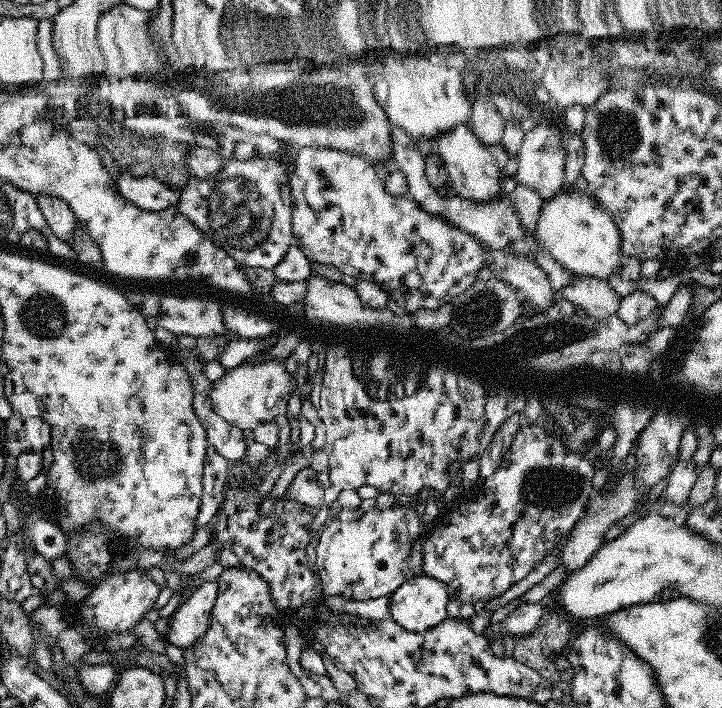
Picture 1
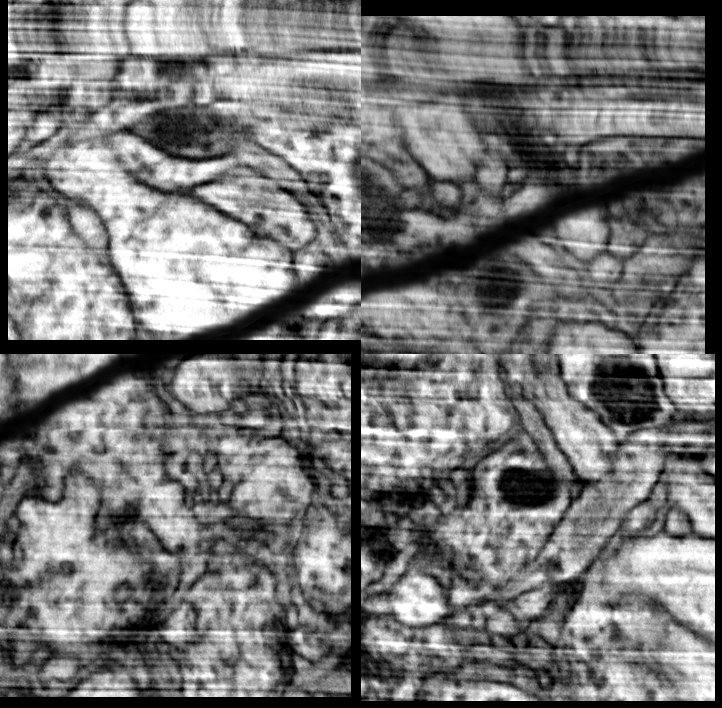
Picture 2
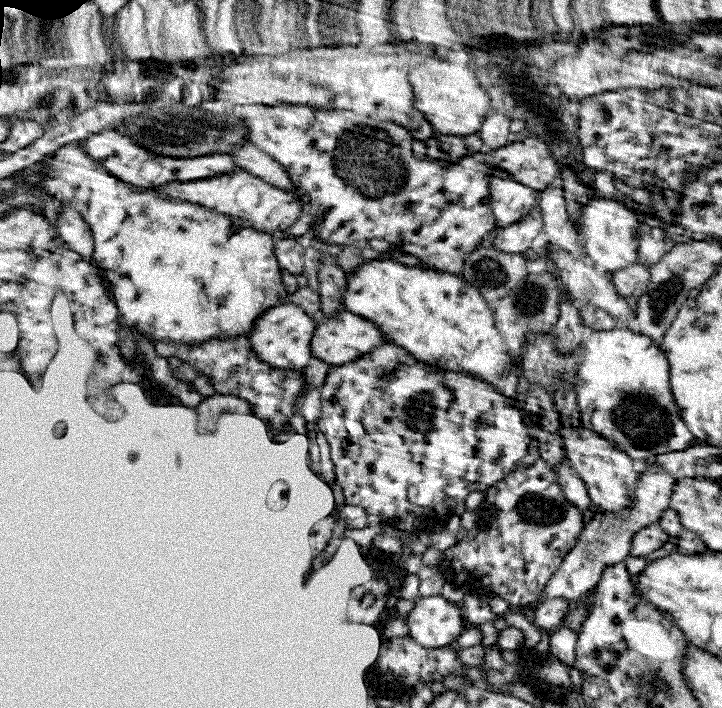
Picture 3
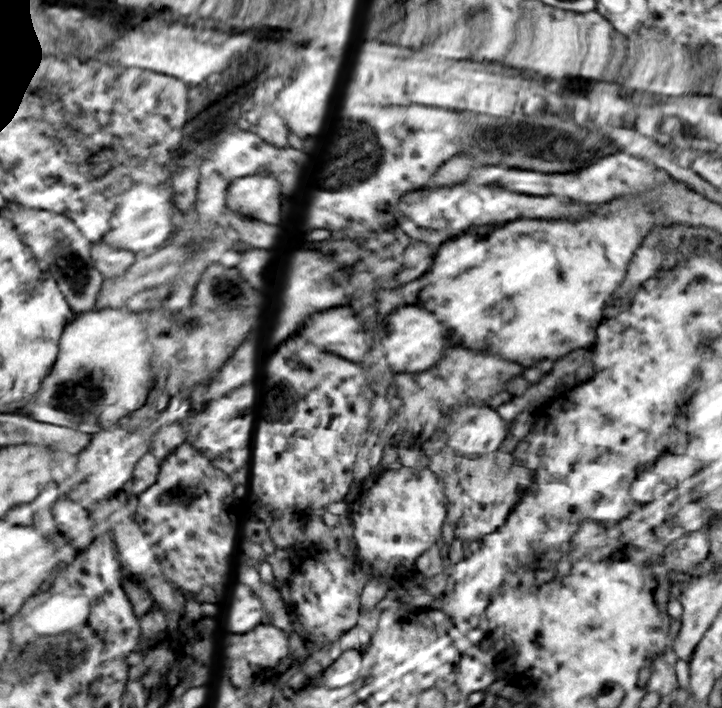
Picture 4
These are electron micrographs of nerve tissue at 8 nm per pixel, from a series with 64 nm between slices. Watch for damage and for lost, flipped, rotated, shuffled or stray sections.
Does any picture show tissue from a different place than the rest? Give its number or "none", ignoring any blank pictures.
none

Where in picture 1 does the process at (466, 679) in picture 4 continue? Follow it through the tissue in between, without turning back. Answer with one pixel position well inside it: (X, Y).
(190, 622)

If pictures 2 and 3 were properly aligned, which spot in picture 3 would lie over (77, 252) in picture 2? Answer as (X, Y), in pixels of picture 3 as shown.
(63, 252)

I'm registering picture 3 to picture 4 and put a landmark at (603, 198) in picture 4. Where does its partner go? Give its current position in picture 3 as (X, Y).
(122, 177)

